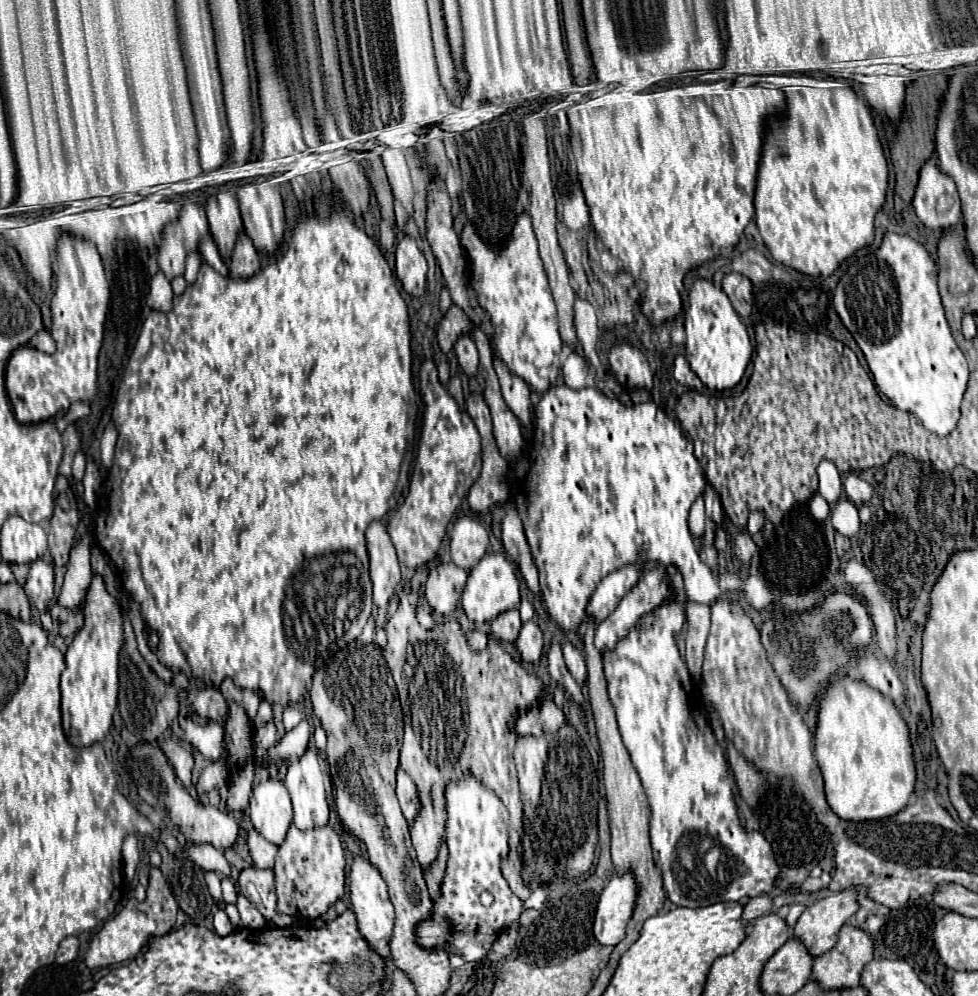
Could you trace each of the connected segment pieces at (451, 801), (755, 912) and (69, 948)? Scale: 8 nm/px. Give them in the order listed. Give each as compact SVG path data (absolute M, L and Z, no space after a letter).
M466 776L446 788L448 806L448 868L442 882L442 898L434 902L434 914L416 930L424 948L442 946L462 954L466 962L482 960L500 930L522 914L522 900L512 894L502 872L500 858L508 852L508 810L500 798L480 786L474 776Z
M760 894L756 898L750 898L748 904L744 906L744 912L742 912L742 920L744 922L752 922L764 914L768 914L772 910L772 900L768 894Z
M76 936L64 938L64 940L60 942L58 952L56 952L55 961L58 962L58 964L68 964L68 962L72 962L72 960L78 956L78 946L80 946L80 942L78 942Z

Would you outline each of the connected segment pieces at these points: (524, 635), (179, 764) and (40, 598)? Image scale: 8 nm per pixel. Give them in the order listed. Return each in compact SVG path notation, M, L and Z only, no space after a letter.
M526 622L516 638L516 648L518 648L518 654L524 662L528 664L536 664L542 654L544 654L544 642L542 642L542 632L538 628L536 622Z
M164 740L162 750L164 750L164 754L168 756L170 764L174 766L178 778L180 778L186 786L190 786L190 774L192 774L192 764L194 764L194 762L192 762L192 754L190 754L188 750L184 750L184 748L182 748L178 742L174 742L174 740Z
M44 558L34 560L34 564L30 564L30 574L24 586L26 594L30 594L30 602L36 604L36 608L42 612L50 606L50 602L54 600L54 568L50 562L46 562Z

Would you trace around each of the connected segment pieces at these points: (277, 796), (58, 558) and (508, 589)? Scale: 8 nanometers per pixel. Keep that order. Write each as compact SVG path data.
M264 780L254 786L250 798L250 820L260 836L280 846L292 822L292 800L280 780Z
M56 504L54 516L48 528L48 546L50 546L50 554L56 566L68 564L68 556L70 556L70 550L74 546L74 536L76 536L76 526L72 526L72 520L78 520L76 506L70 504L68 508L62 508L60 504Z
M490 552L486 554L472 570L460 600L466 616L476 624L476 626L486 626L490 624L498 614L510 610L510 608L518 608L520 606L520 578L518 578L518 570L516 564L506 558L506 554L500 552Z

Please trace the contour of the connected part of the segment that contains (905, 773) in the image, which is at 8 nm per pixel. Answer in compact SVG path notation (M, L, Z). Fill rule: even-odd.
M844 678L828 688L826 698L822 700L818 712L814 754L824 776L826 800L842 820L860 822L860 820L878 820L894 816L894 812L906 808L914 792L916 768L908 726L900 716L900 712L896 710L896 706L892 704L892 700L884 698L878 690L872 690L866 682Z

